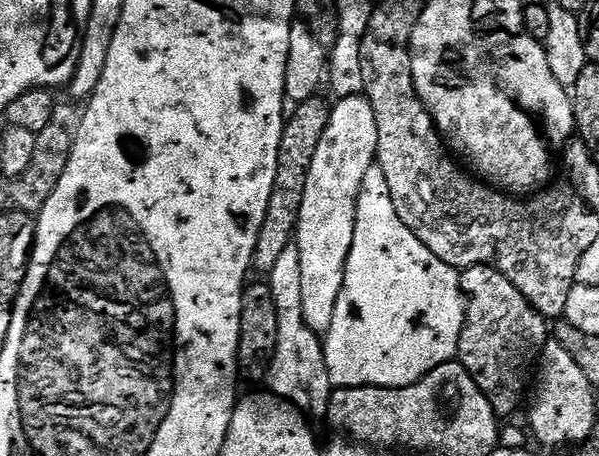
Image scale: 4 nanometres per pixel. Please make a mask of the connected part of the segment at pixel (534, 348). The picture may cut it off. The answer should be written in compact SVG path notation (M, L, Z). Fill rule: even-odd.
M467 266L461 271L462 293L466 295L466 319L464 328L460 332L460 344L458 345L457 361L462 363L462 367L472 376L476 388L484 392L488 404L492 404L494 413L499 419L506 420L509 414L514 414L518 409L523 409L528 398L528 386L526 381L531 381L532 371L536 363L542 357L542 349L546 347L548 341L548 322L542 317L542 313L496 268L489 266Z

